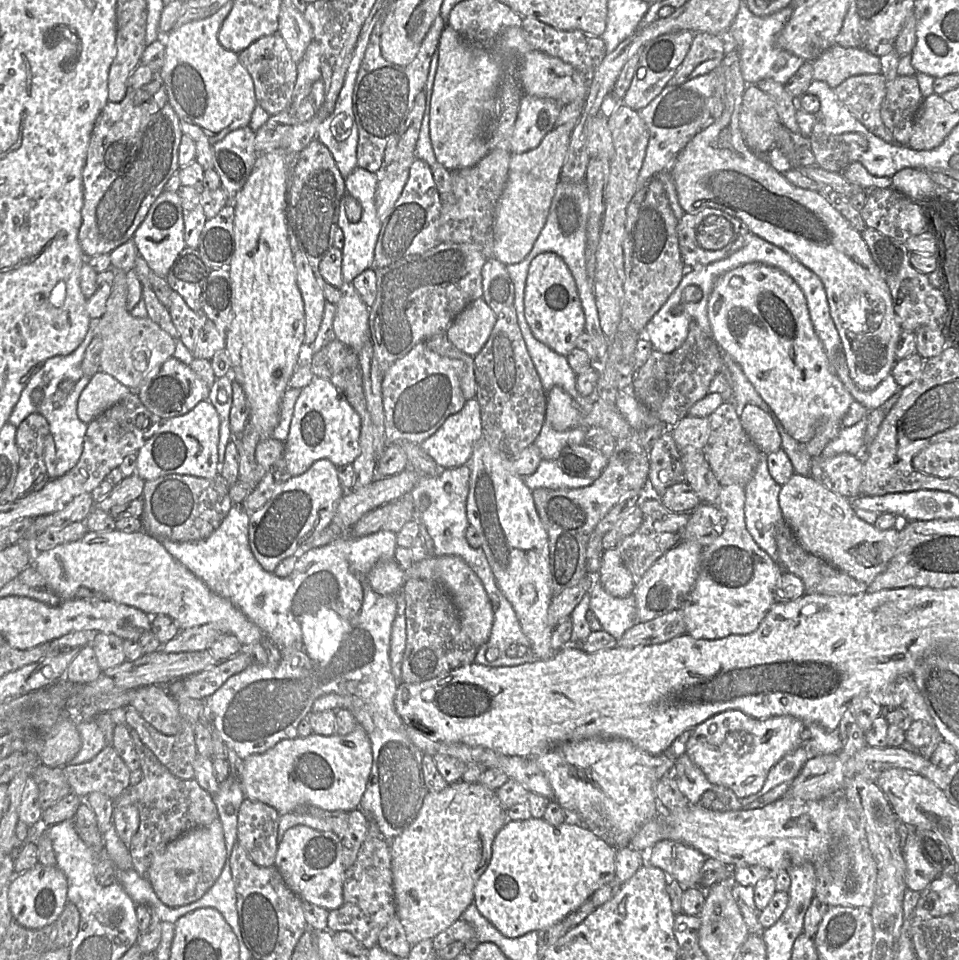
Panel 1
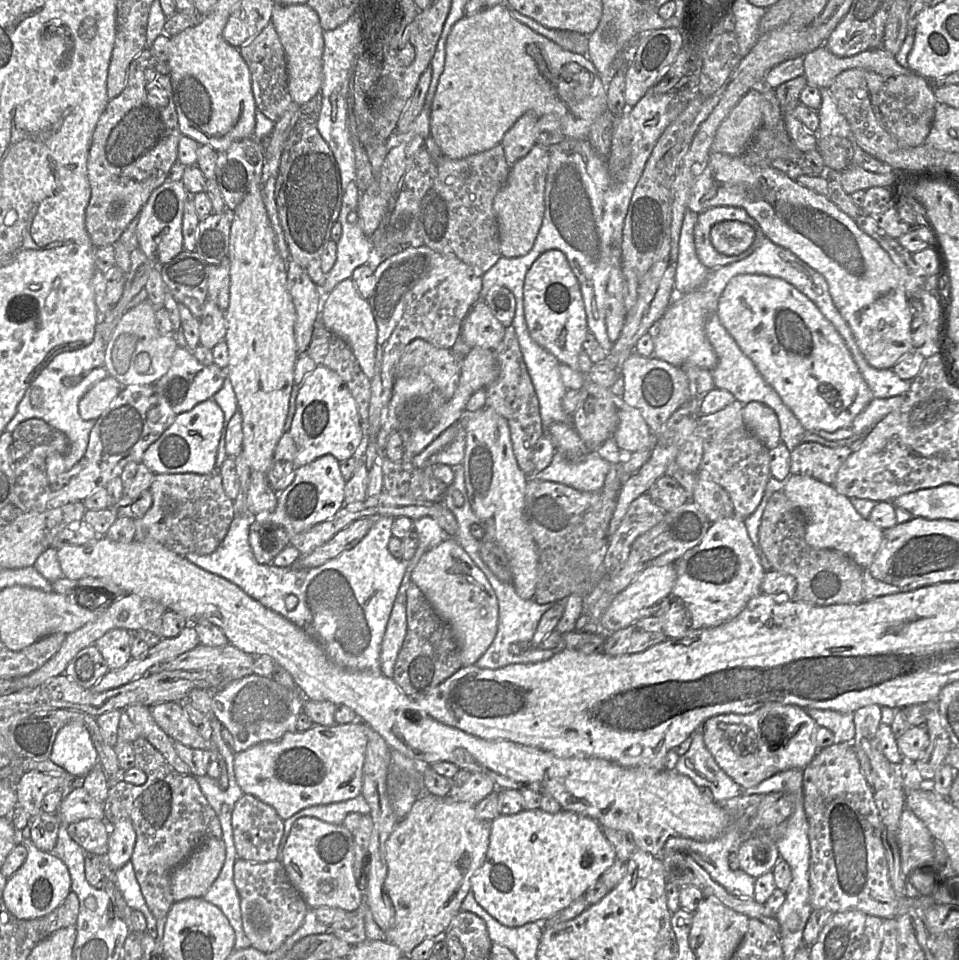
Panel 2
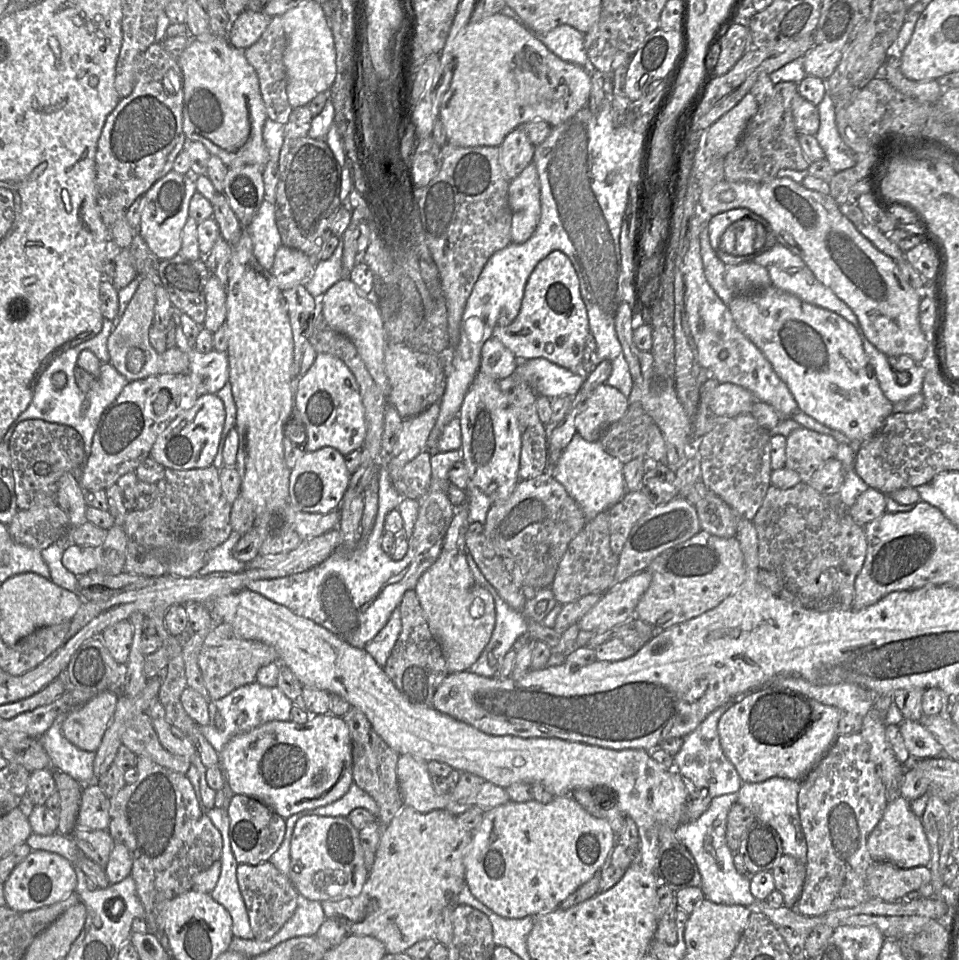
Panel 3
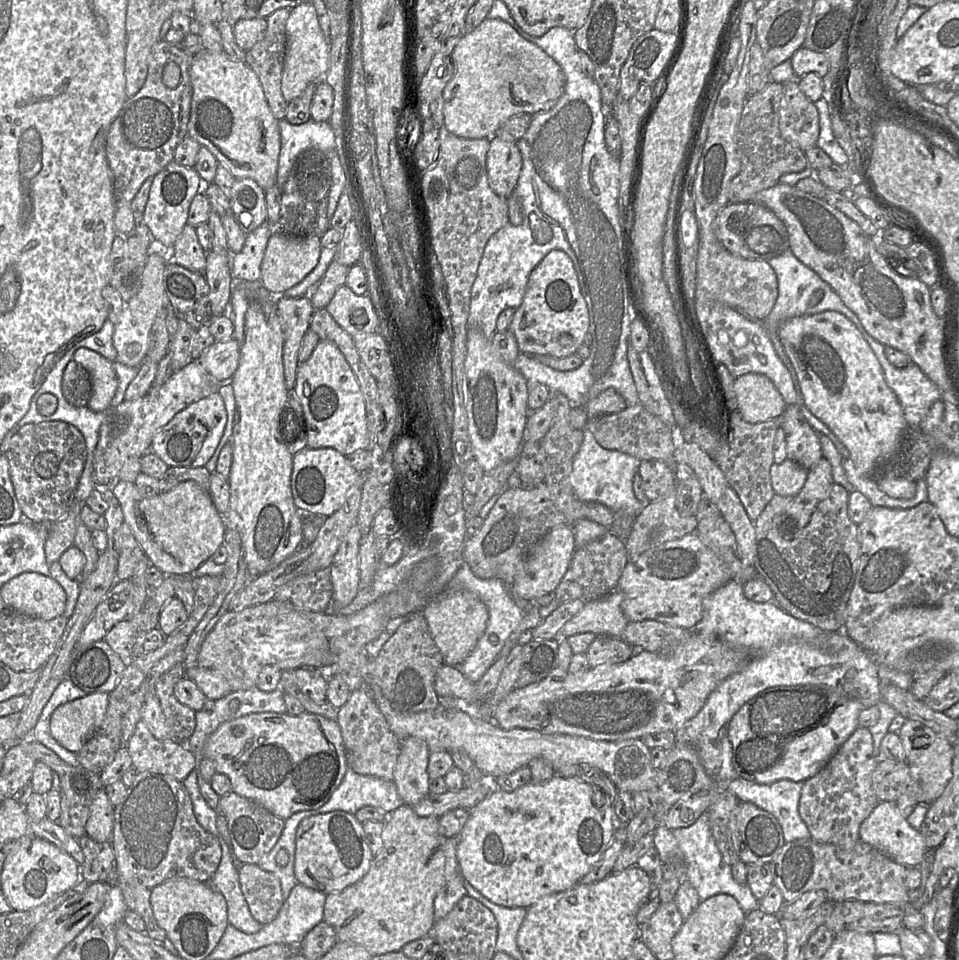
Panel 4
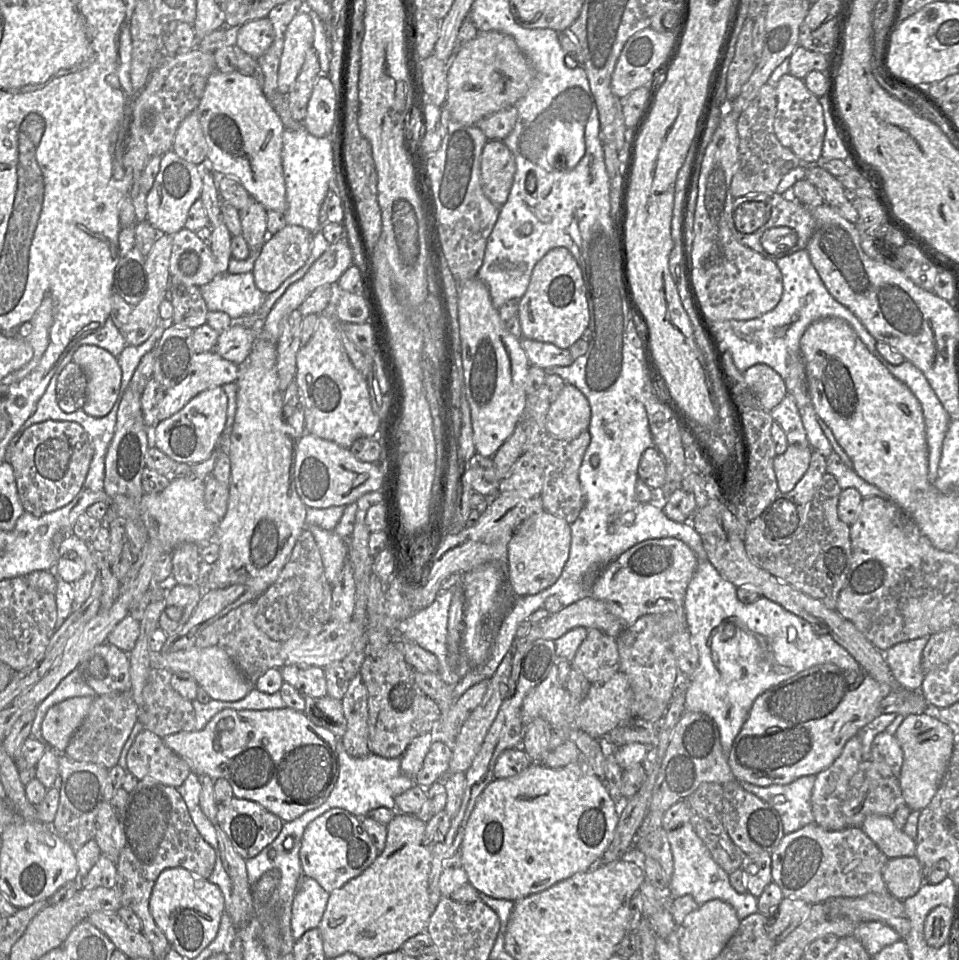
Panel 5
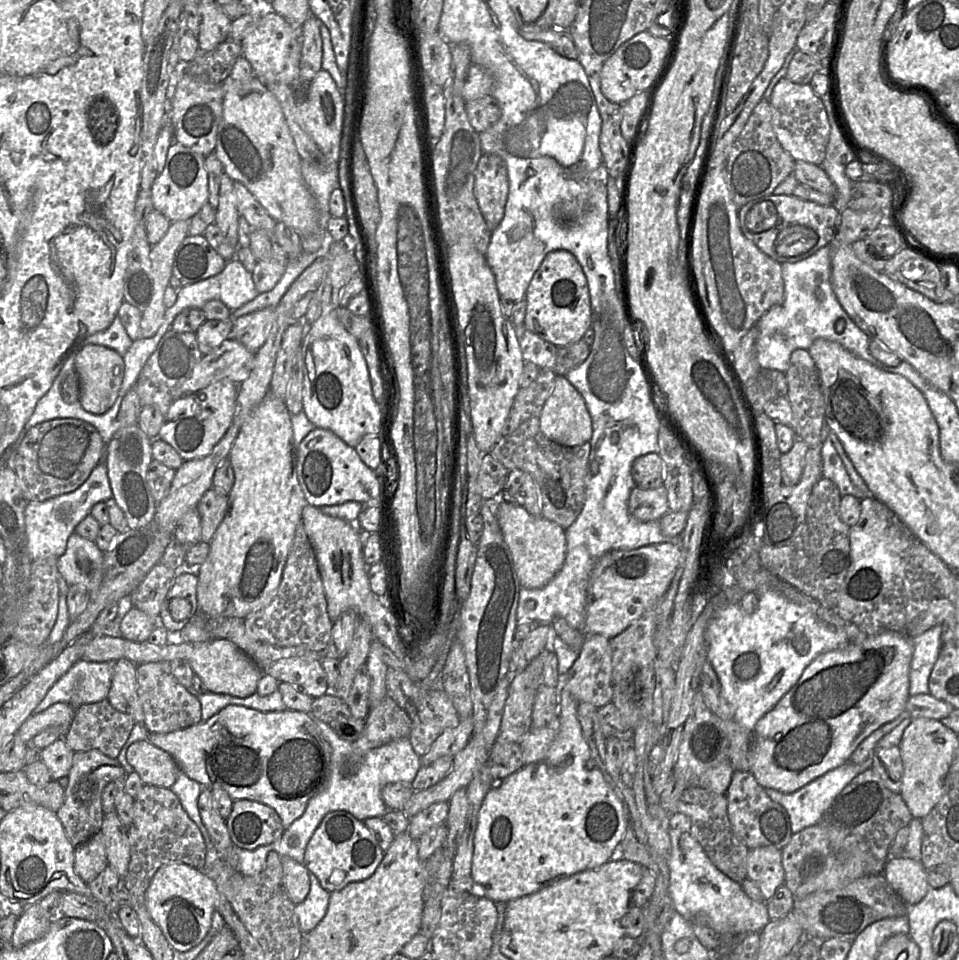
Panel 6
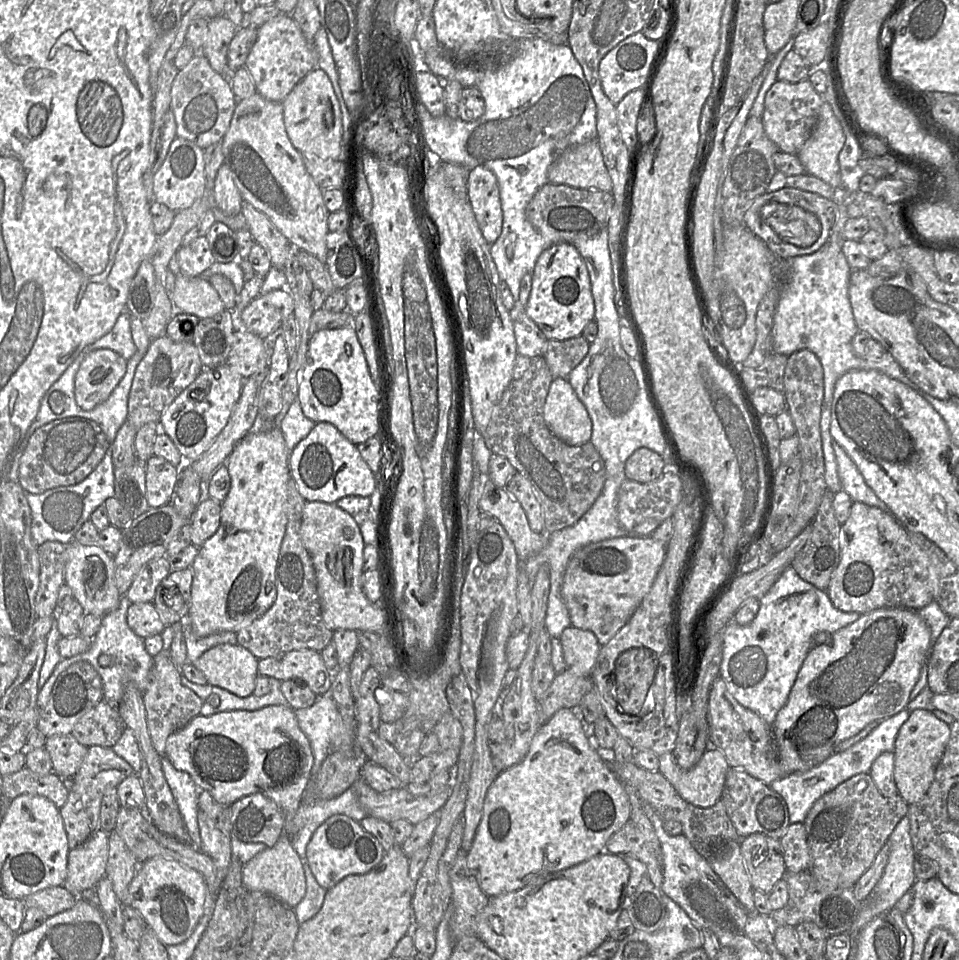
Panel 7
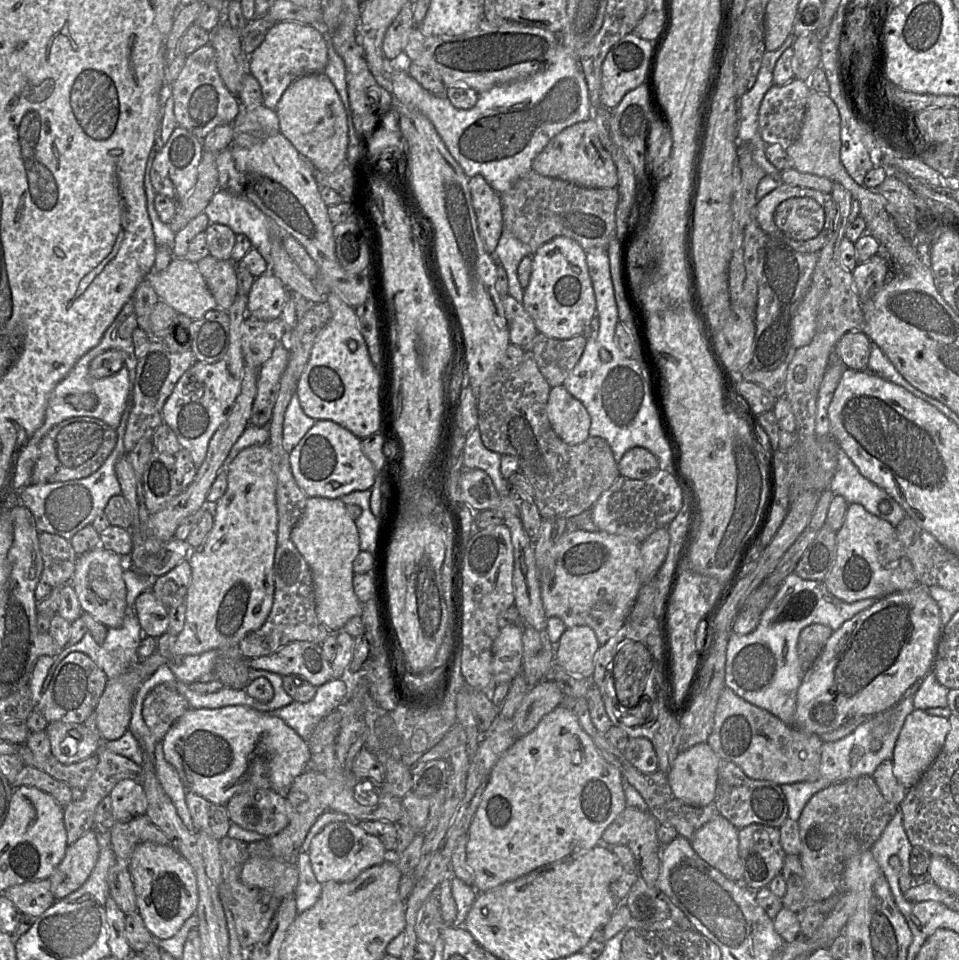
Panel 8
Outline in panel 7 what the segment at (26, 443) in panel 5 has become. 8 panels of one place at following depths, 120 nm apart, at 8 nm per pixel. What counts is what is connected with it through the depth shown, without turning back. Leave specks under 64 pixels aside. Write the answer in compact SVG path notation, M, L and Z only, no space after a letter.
M71 416L54 420L39 427L29 437L20 457L17 482L31 494L78 484L97 467L109 446L102 427L91 419Z

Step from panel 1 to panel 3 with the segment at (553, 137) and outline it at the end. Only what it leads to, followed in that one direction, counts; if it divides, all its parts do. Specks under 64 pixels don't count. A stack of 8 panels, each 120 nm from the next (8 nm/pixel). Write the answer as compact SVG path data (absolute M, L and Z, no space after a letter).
M530 163L508 186L511 210L511 242L525 243L536 230L540 219L540 182L536 166Z

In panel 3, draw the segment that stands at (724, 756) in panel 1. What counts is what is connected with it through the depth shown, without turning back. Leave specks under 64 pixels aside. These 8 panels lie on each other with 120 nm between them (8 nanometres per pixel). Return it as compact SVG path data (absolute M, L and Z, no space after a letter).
M769 685L737 699L721 716L718 723L721 748L734 765L742 783L759 783L773 777L802 782L833 745L843 715L836 707L780 686Z

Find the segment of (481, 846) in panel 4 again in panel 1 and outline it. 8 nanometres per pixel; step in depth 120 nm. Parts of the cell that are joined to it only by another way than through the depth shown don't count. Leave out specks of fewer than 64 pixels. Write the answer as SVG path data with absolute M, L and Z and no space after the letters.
M544 818L508 821L497 833L492 857L474 888L479 912L504 936L518 938L563 921L604 884L616 877L616 850L583 825L564 822L551 825Z

